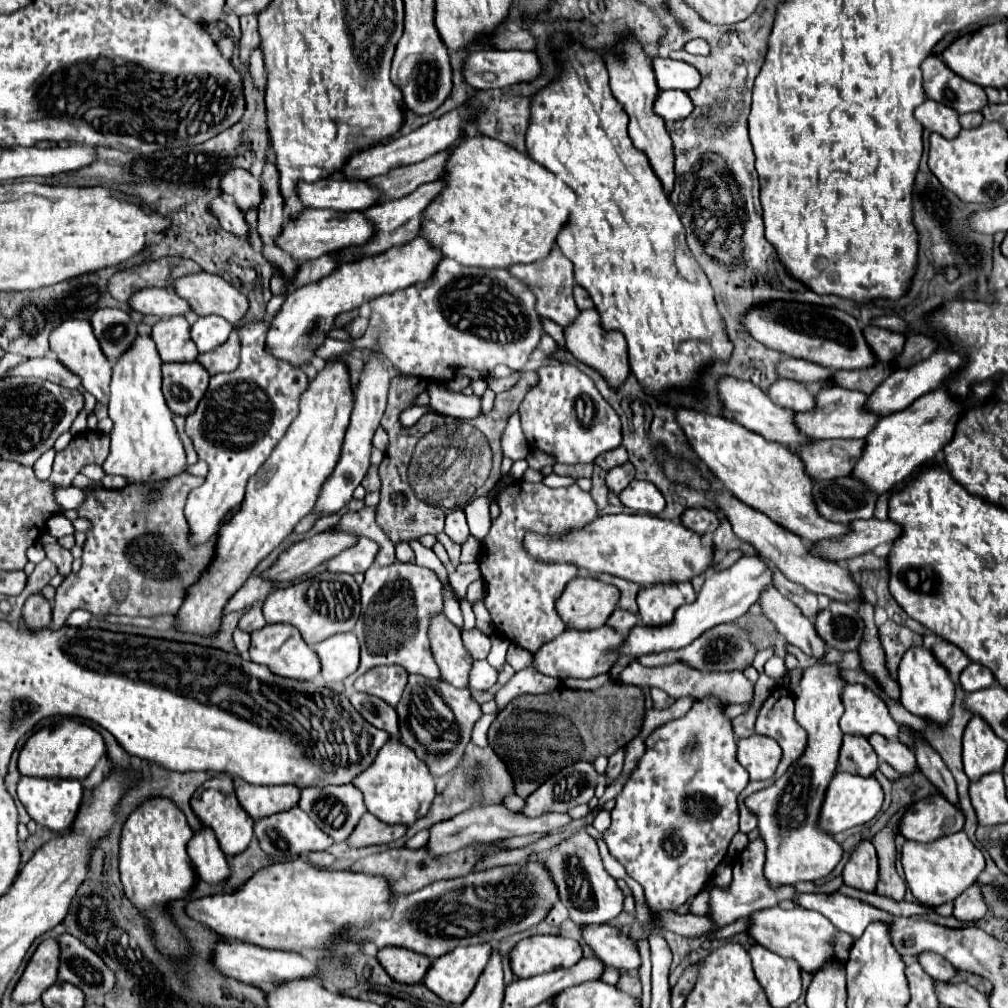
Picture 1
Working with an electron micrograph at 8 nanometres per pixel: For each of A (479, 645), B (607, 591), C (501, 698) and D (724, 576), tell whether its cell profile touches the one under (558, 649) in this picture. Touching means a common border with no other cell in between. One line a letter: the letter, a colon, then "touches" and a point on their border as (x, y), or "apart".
A: apart
B: touches (585, 630)
C: touches (546, 674)
D: touches (621, 647)

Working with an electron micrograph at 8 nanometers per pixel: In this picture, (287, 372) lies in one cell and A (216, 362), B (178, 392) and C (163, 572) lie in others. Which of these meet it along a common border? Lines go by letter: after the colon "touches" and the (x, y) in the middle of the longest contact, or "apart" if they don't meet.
A: touches (239, 358)
B: touches (201, 398)
C: touches (187, 520)

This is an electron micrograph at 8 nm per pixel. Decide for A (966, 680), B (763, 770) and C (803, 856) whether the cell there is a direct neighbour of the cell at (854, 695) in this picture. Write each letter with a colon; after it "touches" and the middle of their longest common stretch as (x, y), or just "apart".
A: apart
B: apart
C: touches (843, 709)

